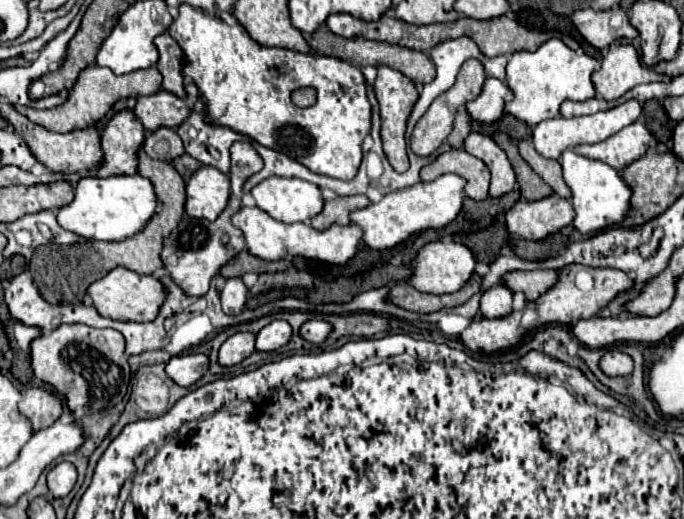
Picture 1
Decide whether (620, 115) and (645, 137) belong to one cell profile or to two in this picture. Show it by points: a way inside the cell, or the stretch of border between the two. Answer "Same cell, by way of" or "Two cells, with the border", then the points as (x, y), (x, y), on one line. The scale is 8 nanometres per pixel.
Two cells, with the border (573, 149), (578, 145), (603, 142), (609, 136), (617, 134), (619, 130), (641, 118)

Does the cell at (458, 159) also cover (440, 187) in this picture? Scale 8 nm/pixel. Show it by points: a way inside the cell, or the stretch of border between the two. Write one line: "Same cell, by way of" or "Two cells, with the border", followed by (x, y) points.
Two cells, with the border (421, 181), (430, 182), (448, 173), (459, 174), (459, 176), (466, 180), (465, 187), (463, 188), (466, 197)

